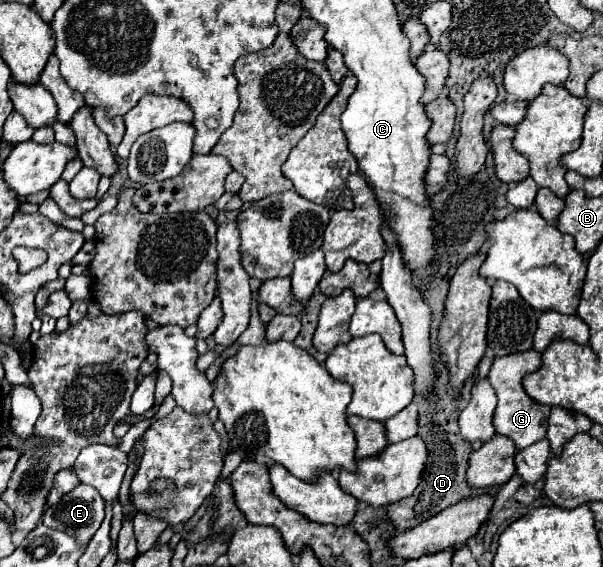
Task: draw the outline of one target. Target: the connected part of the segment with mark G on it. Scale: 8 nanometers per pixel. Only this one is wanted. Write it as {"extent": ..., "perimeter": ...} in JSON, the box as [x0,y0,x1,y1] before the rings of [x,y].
{"extent":[488,350,550,450],"perimeter":[[[526,350],[526,352],[496,358],[488,372],[488,382],[492,384],[492,388],[496,390],[496,396],[498,396],[498,404],[496,404],[496,412],[494,412],[494,428],[498,434],[514,440],[514,444],[520,450],[546,436],[550,408],[542,406],[542,404],[534,402],[530,396],[526,396],[522,382],[520,382],[528,372],[534,372],[538,366],[540,366],[540,352]]]}

